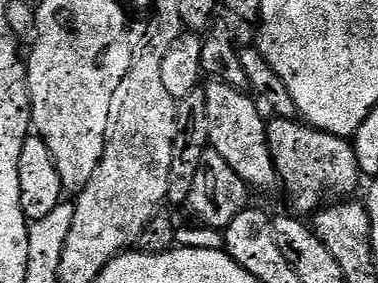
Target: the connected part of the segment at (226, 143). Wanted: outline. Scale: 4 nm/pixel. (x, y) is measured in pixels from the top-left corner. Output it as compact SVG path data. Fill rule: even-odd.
M209 80L204 83L203 89L207 100L210 147L219 152L219 156L223 156L223 160L227 160L231 168L235 168L246 186L254 191L269 190L273 185L276 187L279 179L275 164L271 160L265 131L267 118L266 115L261 115L262 107L246 91L236 90L231 84Z

